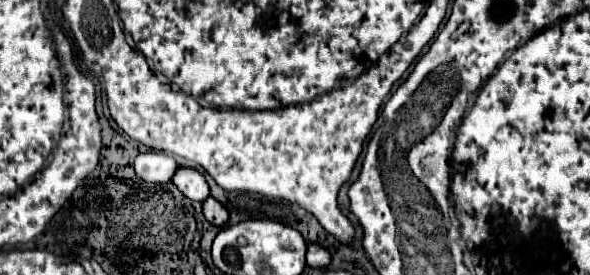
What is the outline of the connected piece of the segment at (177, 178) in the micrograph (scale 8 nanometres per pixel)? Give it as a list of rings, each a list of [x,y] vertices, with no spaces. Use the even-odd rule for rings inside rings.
[[[179,168],[173,176],[173,184],[191,200],[205,202],[205,198],[209,198],[209,184],[203,174],[193,168]]]

